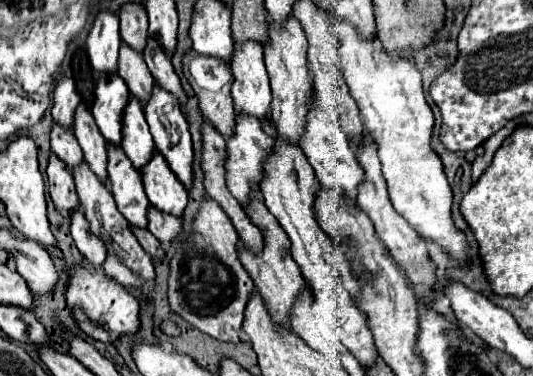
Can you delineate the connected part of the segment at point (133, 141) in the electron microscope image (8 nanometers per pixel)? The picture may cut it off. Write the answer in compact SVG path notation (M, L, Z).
M131 96L129 106L123 114L123 152L131 158L135 170L143 170L147 160L155 154L155 142L151 140L149 126L143 116L143 108L135 96Z

